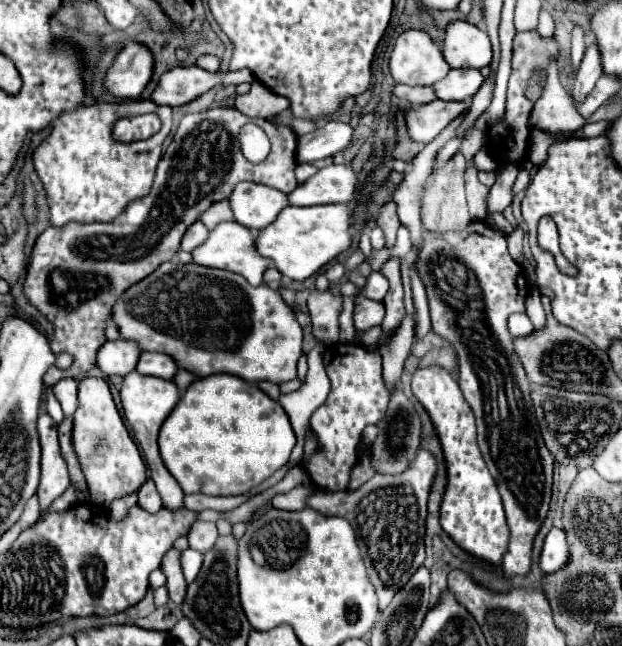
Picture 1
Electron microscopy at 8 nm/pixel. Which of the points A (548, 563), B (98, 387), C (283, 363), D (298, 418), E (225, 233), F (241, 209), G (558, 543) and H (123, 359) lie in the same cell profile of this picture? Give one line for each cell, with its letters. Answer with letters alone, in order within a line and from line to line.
A G
B
C
D
E
F
H

